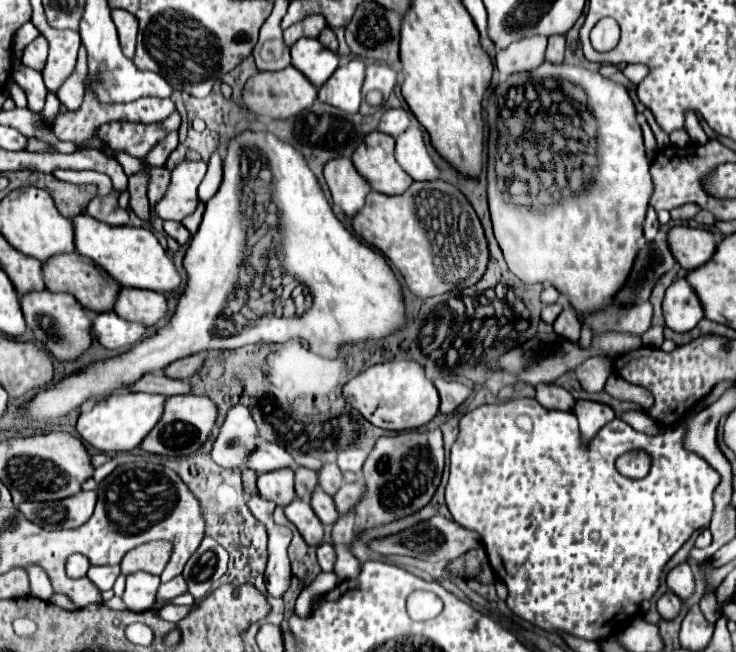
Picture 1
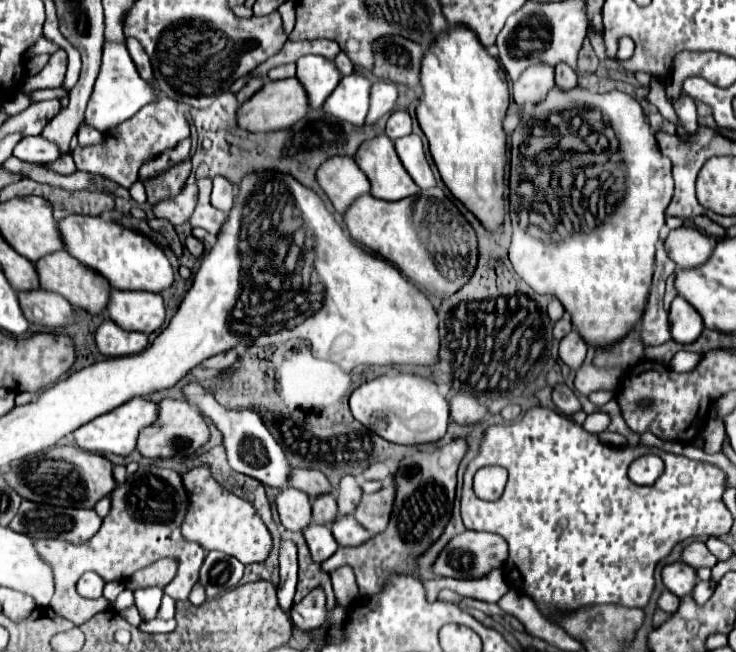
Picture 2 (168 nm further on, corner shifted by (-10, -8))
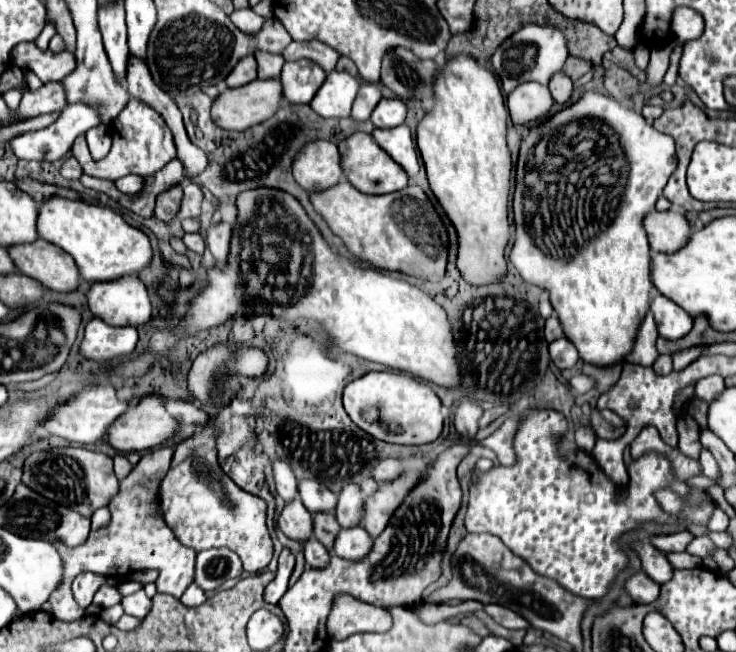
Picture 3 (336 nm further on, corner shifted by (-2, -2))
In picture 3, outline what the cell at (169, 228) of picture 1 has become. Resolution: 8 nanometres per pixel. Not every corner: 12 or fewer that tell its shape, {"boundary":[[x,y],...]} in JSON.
{"boundary":[[185,234],[183,242],[189,250],[203,254],[205,242],[201,234]]}

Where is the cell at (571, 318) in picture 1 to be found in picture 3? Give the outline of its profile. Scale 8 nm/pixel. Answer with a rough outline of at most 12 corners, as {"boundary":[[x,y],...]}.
{"boundary":[[567,338],[549,344],[551,360],[559,370],[573,368],[577,348]]}

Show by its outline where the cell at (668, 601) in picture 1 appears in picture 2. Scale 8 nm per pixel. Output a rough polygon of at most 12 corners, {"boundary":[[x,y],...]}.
{"boundary":[[669,590],[657,598],[657,606],[667,614],[679,608],[679,598]]}

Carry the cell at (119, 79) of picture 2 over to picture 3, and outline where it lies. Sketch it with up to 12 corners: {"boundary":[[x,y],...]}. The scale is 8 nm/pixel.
{"boundary":[[67,104],[43,130],[11,144],[21,160],[61,160],[73,140],[103,124],[97,106]]}

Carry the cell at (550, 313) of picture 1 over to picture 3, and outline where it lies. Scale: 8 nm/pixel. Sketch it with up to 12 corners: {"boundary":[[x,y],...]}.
{"boundary":[[547,318],[545,338],[553,342],[563,336],[559,318]]}

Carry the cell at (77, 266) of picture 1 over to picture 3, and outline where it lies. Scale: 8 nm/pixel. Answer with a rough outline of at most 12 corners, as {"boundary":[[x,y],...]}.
{"boundary":[[37,240],[11,246],[19,272],[49,290],[79,288],[77,264],[65,250]]}

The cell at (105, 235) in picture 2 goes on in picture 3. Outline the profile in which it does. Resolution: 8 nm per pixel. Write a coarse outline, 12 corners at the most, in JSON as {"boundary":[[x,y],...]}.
{"boundary":[[53,196],[43,240],[91,284],[137,276],[149,238],[111,208]]}

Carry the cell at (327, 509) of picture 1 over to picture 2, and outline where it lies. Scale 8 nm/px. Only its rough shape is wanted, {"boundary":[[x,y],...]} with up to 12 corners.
{"boundary":[[337,516],[331,532],[343,548],[371,538],[353,516]]}

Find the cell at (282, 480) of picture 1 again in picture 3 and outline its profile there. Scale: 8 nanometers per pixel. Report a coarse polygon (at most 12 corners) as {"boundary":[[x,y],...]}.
{"boundary":[[299,496],[285,504],[277,524],[285,536],[305,542],[313,516]]}

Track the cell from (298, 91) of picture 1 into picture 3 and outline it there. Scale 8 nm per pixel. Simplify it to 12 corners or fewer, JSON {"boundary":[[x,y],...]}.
{"boundary":[[281,80],[225,88],[213,102],[219,128],[247,130],[283,100]]}

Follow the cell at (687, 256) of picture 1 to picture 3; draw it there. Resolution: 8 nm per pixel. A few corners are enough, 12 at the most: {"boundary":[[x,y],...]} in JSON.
{"boundary":[[651,210],[645,216],[649,246],[673,254],[691,236],[685,214]]}

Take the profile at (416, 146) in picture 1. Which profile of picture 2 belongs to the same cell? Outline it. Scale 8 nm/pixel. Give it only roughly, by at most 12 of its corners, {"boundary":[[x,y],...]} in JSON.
{"boundary":[[421,138],[395,140],[405,170],[421,190],[435,186]]}

